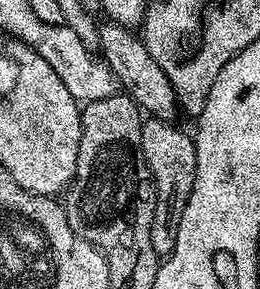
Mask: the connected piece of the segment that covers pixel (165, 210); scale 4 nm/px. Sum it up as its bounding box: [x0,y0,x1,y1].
[141,118,195,254]

